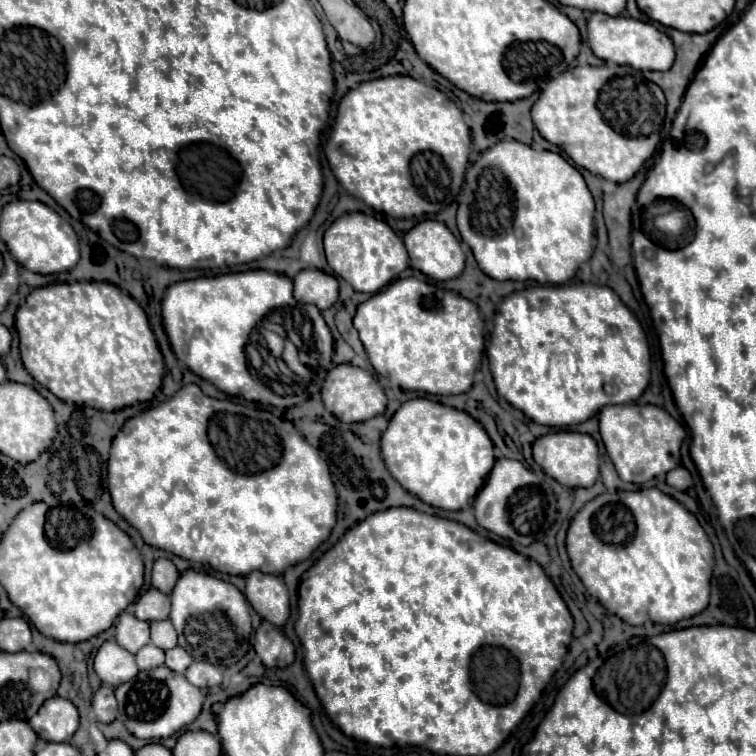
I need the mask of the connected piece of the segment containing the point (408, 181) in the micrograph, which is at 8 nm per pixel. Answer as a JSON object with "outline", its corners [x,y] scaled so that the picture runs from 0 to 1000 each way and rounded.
{"outline":[[[511,101],[476,111],[450,132],[444,164],[429,204],[447,241],[497,280],[508,278],[508,283],[519,288],[579,283],[603,265],[614,246],[614,228],[622,206],[622,169],[606,140],[574,114],[558,111],[542,101]]]}

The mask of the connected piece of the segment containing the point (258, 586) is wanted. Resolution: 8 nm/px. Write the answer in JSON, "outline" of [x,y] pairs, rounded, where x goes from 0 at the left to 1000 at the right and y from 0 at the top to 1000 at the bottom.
{"outline":[[[331,757],[325,762],[325,791],[333,804],[365,831],[373,831],[384,815],[381,778],[370,762]]]}

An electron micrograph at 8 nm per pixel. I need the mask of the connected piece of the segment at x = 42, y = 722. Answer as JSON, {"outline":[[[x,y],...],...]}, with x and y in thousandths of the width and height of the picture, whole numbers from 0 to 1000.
{"outline":[[[71,921],[63,923],[37,955],[50,976],[61,981],[90,981],[103,966],[103,939],[93,926]]]}

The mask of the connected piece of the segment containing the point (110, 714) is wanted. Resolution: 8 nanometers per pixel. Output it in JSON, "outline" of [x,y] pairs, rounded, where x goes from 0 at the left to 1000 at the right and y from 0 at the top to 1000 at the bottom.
{"outline":[[[135,905],[122,923],[122,939],[135,958],[148,958],[156,950],[156,929],[151,923],[151,910]]]}

